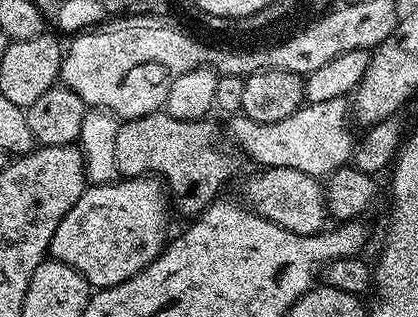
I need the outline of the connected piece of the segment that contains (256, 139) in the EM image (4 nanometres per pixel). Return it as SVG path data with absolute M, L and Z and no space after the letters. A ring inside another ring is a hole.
M348 98L321 102L305 101L293 114L286 116L286 120L259 122L250 120L241 112L235 115L231 122L231 145L241 155L244 153L250 161L257 162L255 165L260 168L294 168L320 180L352 161L354 134L352 138L353 123L350 121Z

